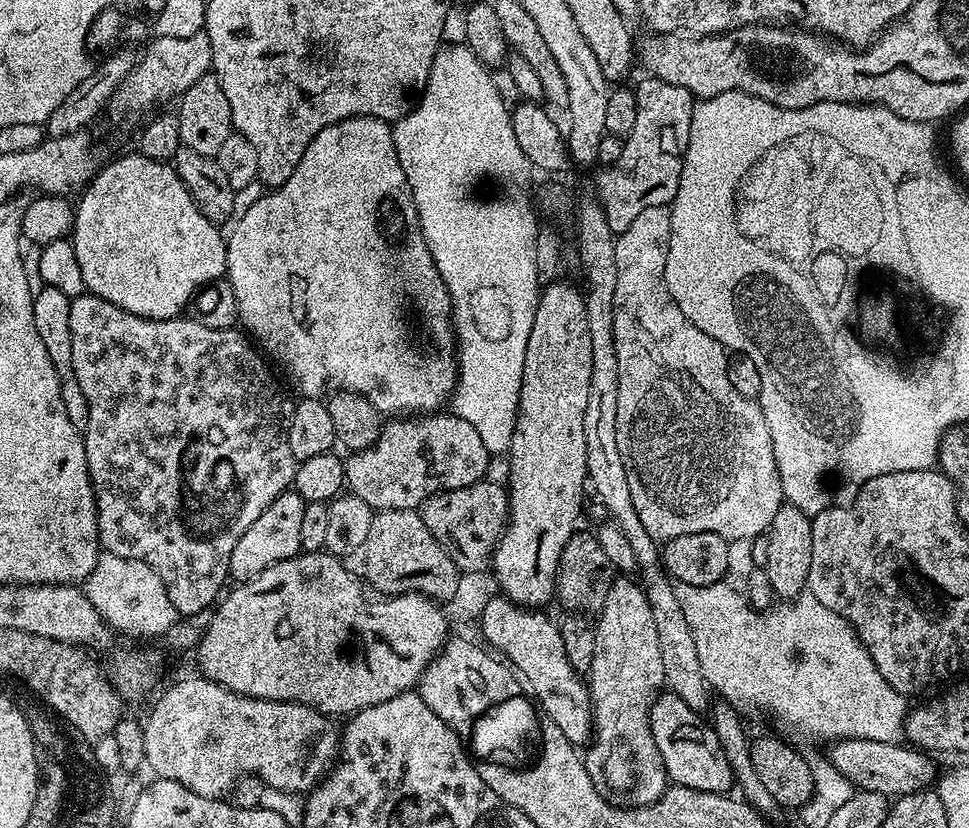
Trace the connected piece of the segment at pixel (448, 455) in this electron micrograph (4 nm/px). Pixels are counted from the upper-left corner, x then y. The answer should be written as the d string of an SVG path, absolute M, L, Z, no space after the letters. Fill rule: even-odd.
M436 412L427 415L423 420L424 424L387 423L379 440L370 448L353 451L344 460L344 479L351 495L362 498L362 502L382 512L403 508L416 510L434 494L458 490L487 477L490 453L479 437L478 430L474 429L470 422L452 412Z

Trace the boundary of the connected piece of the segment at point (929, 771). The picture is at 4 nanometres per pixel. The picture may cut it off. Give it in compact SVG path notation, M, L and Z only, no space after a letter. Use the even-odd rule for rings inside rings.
M838 740L831 745L830 762L851 784L866 792L877 792L889 798L899 798L906 794L931 789L937 779L936 764L932 761L935 759L915 746L900 743ZM932 779L934 779L933 784Z

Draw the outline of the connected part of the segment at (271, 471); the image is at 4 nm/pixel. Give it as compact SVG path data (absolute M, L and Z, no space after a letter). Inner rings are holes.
M91 294L71 297L71 301L72 365L74 378L78 378L78 386L82 386L82 394L86 394L88 424L82 429L82 435L86 446L86 466L96 499L101 549L127 560L146 562L146 566L153 568L158 578L162 578L166 586L166 594L170 594L170 602L174 602L176 612L181 617L196 616L203 608L211 609L225 591L224 583L229 583L230 580L228 574L230 554L234 554L234 546L238 546L238 538L242 538L242 534L250 530L250 522L256 521L258 514L262 514L262 510L266 510L266 506L270 506L274 498L278 498L293 487L298 463L294 454L290 454L288 441L293 401L288 401L287 394L276 385L271 370L264 365L265 357L243 331L236 328L211 328L195 318L148 320L144 316L123 312L118 306L103 300L101 296Z

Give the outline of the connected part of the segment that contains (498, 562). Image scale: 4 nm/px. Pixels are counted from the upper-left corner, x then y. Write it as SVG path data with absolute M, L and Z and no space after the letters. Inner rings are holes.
M555 282L549 284L540 293L540 301L534 314L534 326L530 326L530 342L526 342L526 362L522 370L522 390L520 391L520 408L516 412L516 429L512 446L507 453L510 462L510 478L507 482L508 489L508 527L504 530L504 535L496 544L496 551L492 553L492 563L490 572L496 575L496 584L501 593L507 596L509 600L522 608L529 610L540 610L545 606L544 603L553 599L556 591L556 571L562 550L566 542L570 542L572 533L577 531L578 524L576 519L580 516L580 503L584 500L584 488L586 490L586 481L588 480L587 462L586 462L586 441L585 431L583 429L583 419L585 417L586 402L590 393L591 380L591 344L589 327L586 322L586 306L584 305L585 293L578 290L572 284L562 284Z

